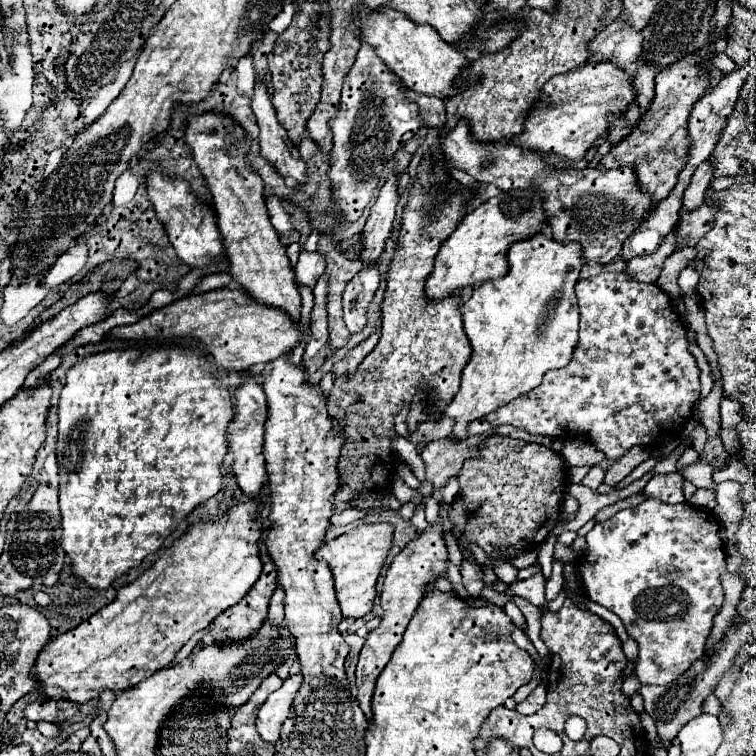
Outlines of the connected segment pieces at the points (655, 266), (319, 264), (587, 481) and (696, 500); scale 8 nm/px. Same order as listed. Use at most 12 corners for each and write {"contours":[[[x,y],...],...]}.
{"contours":[[[670,232],[654,254],[632,258],[624,272],[640,282],[656,282],[674,252]],[[302,250],[294,272],[314,288],[326,270],[322,254]],[[593,466],[581,484],[597,489],[604,482],[605,470]],[[696,490],[690,504],[702,510],[716,506],[714,490]]]}

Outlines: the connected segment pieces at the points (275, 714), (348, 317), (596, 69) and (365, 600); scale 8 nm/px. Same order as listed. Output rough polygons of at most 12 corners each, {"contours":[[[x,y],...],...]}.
{"contours":[[[290,676],[258,710],[256,728],[266,742],[280,738],[280,728],[302,684]],[[378,264],[364,266],[344,290],[344,324],[360,332],[378,290]],[[588,62],[546,82],[512,142],[582,160],[636,98]],[[392,524],[324,542],[342,614],[372,612]]]}

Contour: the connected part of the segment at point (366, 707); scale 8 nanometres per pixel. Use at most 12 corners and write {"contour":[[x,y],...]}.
{"contour":[[442,520],[390,564],[382,624],[356,668],[372,720],[376,678],[400,644],[426,586],[446,572]]}

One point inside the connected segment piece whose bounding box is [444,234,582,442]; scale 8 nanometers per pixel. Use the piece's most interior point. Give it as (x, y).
(521, 325)

